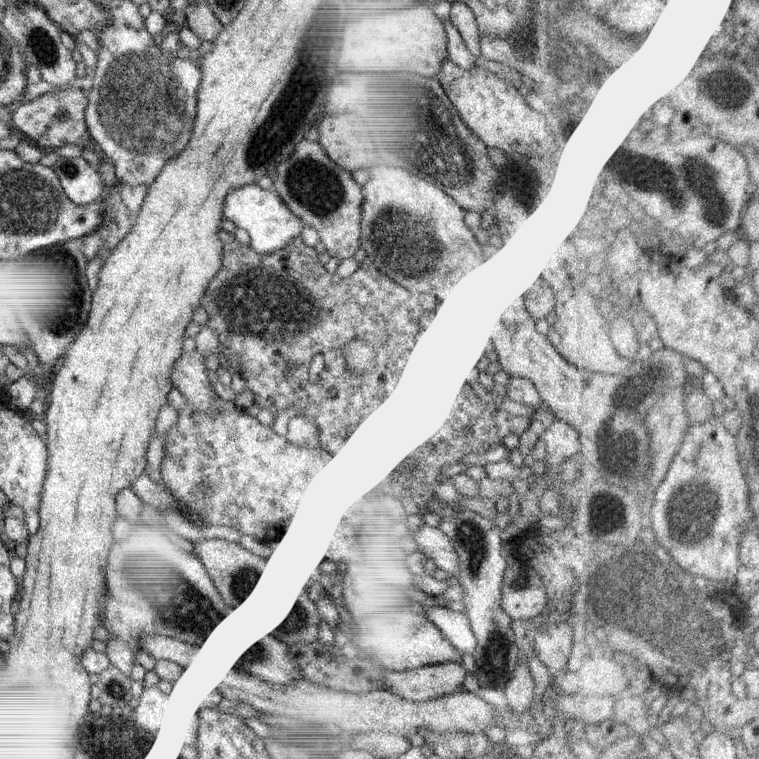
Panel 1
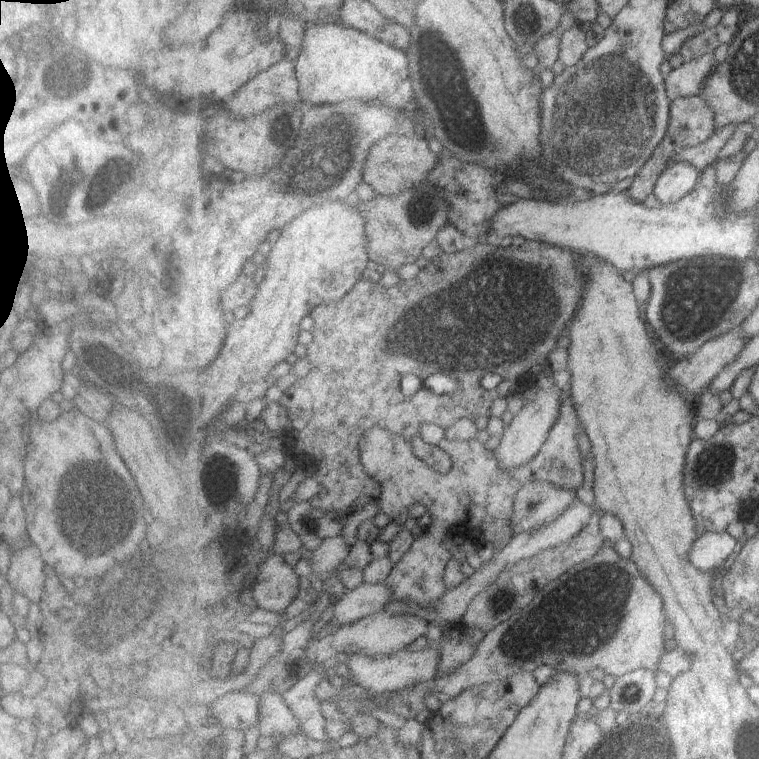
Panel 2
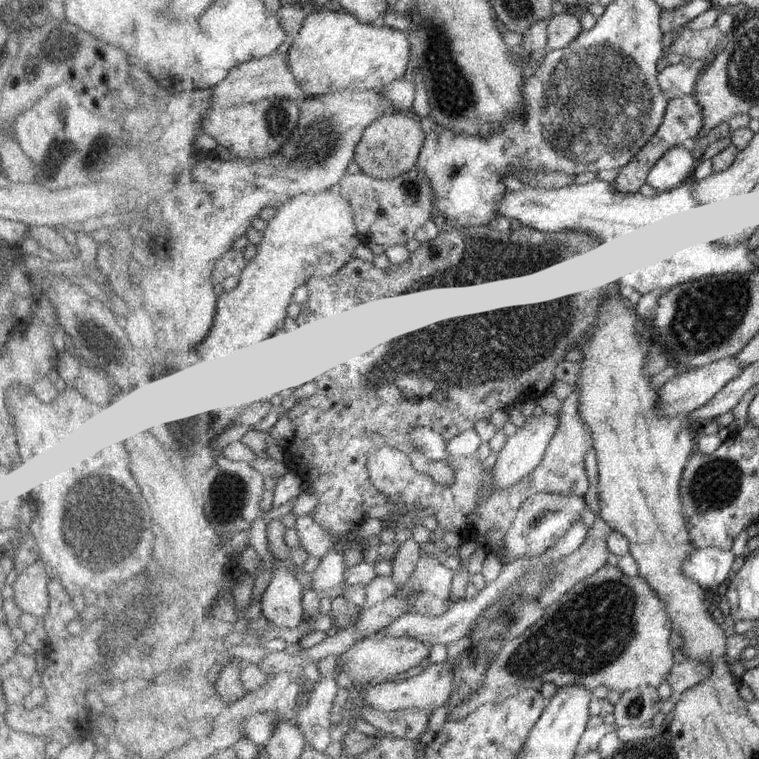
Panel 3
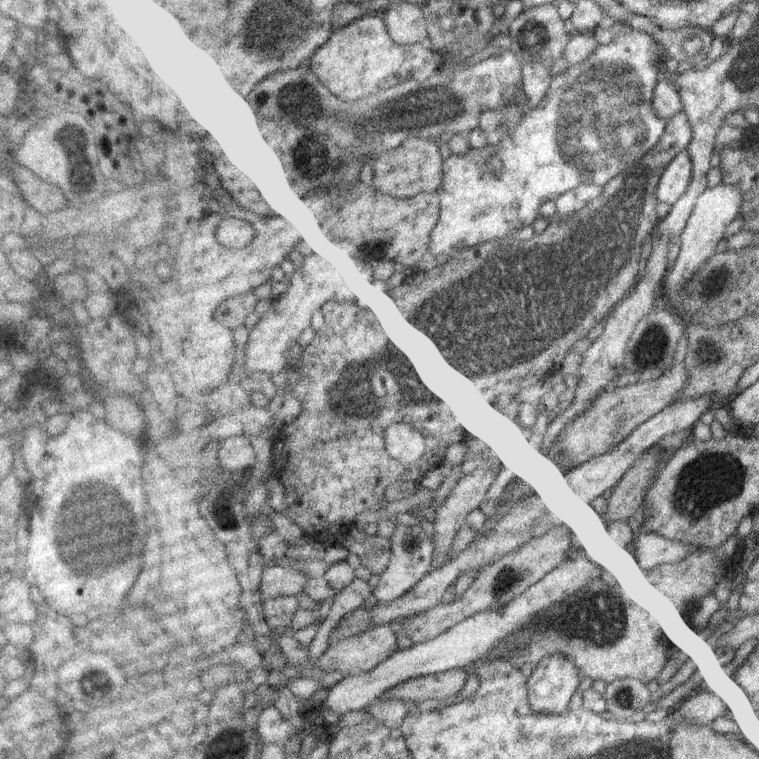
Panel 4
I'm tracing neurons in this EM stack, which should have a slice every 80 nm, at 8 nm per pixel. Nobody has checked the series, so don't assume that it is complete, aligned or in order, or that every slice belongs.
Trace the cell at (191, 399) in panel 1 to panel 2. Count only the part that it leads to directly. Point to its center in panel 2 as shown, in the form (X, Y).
(524, 439)

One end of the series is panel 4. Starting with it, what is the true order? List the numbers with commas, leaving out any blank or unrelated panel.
4, 3, 2, 1

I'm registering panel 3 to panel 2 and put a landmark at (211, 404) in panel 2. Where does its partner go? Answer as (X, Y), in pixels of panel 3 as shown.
(217, 421)

